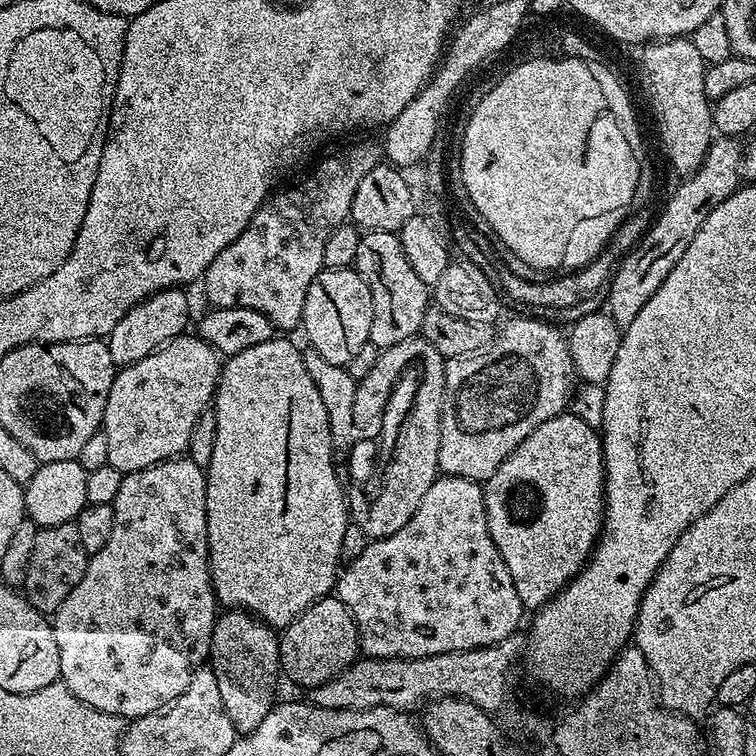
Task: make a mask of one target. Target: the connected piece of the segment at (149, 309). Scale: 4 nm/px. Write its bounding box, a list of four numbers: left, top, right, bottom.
[106,287,192,366]

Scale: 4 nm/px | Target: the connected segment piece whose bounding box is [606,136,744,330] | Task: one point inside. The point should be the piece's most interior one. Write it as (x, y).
(644, 268)

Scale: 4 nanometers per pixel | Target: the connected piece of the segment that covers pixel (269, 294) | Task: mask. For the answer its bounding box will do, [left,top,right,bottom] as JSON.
[202,143,381,329]

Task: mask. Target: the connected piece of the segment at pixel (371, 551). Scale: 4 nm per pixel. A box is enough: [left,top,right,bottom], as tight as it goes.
[334,475,526,660]

